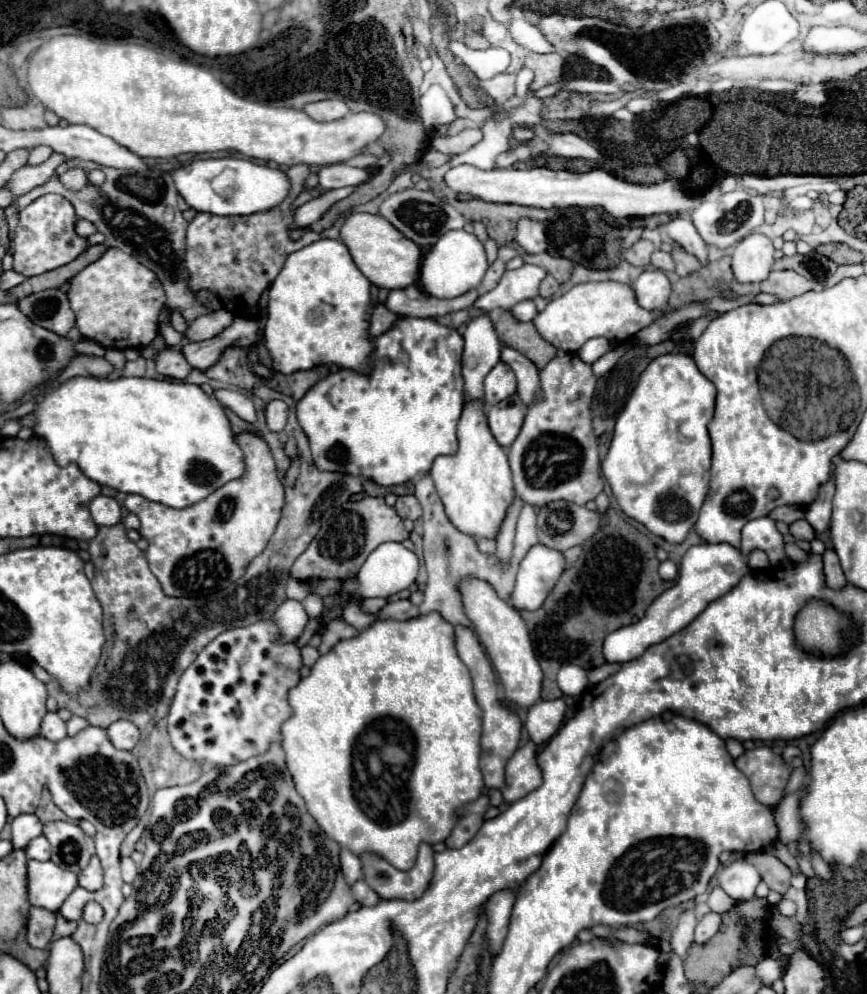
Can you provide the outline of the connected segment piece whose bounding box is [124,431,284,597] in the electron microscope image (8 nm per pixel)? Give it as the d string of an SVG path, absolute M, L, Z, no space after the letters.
M252 431L238 433L234 439L244 453L246 473L206 499L186 509L170 509L142 495L128 495L124 501L126 509L138 515L142 523L138 531L148 541L146 561L150 571L170 597L204 597L232 585L244 575L248 563L262 553L278 525L284 487L276 475L268 443Z

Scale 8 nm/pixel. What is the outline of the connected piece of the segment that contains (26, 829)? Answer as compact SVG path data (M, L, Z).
M22 813L12 821L12 845L14 849L24 849L30 839L42 835L42 823L32 813Z

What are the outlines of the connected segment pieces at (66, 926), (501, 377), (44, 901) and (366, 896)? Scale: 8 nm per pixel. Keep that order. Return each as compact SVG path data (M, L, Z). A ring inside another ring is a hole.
M58 911L58 913L56 913L56 929L54 929L54 939L64 937L64 935L72 935L76 927L78 927L78 923L76 923L76 921L68 921L68 919L64 919L64 917L62 917L62 913Z
M498 363L484 379L484 401L486 405L496 405L498 401L516 393L514 371L506 363Z
M28 861L28 901L34 907L58 911L78 877L72 871L60 869L52 861Z
M356 881L350 887L350 893L352 893L354 901L360 905L376 905L380 901L380 897L366 885L366 881Z

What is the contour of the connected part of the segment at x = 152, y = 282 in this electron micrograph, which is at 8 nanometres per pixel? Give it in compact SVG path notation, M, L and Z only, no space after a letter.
M108 249L98 261L72 277L68 299L76 313L80 335L106 349L148 345L158 333L158 315L166 305L166 295L158 275L122 249Z

